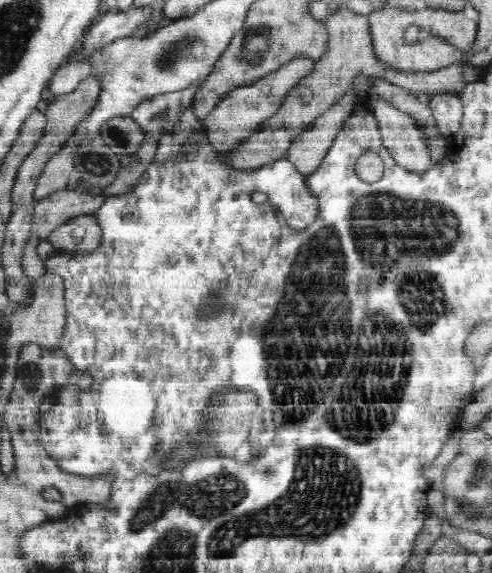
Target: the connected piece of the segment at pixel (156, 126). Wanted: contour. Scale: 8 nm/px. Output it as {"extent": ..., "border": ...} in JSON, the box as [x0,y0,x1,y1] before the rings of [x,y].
{"extent":[128,84,199,142],"border":[[[193,84],[185,90],[144,98],[128,116],[140,125],[146,141],[151,138],[158,142],[169,132],[173,132],[173,124],[177,124],[178,114],[192,104],[198,88],[199,86]]]}

